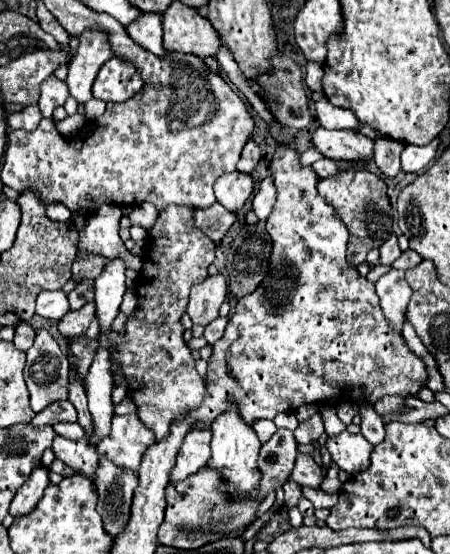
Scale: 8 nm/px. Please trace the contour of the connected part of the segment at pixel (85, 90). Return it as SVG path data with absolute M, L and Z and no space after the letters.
M89 28L79 36L81 44L77 50L77 56L69 64L69 76L67 76L67 86L71 96L79 104L85 104L91 100L91 86L93 80L99 72L99 68L113 56L113 50L109 46L107 32L99 28Z

